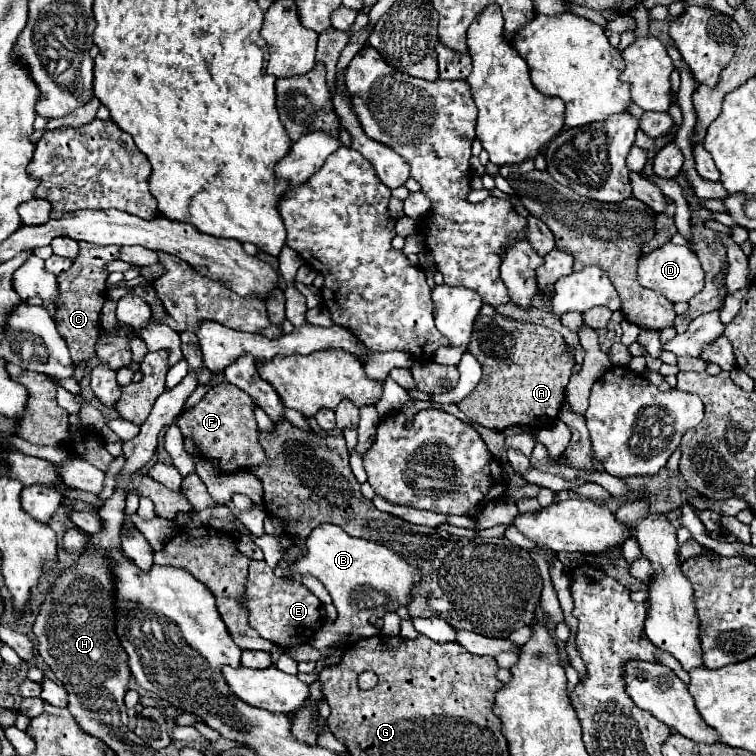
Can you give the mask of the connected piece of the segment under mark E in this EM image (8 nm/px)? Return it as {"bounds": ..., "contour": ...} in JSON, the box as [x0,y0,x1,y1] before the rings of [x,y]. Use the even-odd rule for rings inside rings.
{"bounds":[241,561,323,651],"contour":[[[251,561],[241,605],[249,611],[249,627],[283,651],[309,643],[315,631],[323,625],[321,601],[305,589],[299,579],[279,579],[265,561]]]}

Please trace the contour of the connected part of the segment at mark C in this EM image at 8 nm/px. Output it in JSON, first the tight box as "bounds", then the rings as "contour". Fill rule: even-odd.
{"bounds":[55,243,119,367],"contour":[[[79,243],[79,257],[75,259],[75,263],[71,265],[69,271],[65,271],[63,275],[57,277],[59,283],[59,303],[61,307],[55,309],[55,323],[57,323],[57,331],[59,335],[63,335],[69,351],[71,351],[71,361],[75,363],[75,367],[89,363],[95,357],[95,341],[99,337],[99,313],[101,307],[105,303],[105,279],[107,273],[103,271],[103,267],[113,261],[119,259],[119,247],[117,245],[93,245],[93,243]]]}

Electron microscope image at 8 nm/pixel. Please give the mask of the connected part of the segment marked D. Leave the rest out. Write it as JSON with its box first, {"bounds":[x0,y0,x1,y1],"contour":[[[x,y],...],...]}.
{"bounds":[637,243,703,303],"contour":[[[665,243],[659,249],[653,249],[651,253],[641,253],[639,265],[637,265],[637,279],[643,287],[665,295],[673,303],[687,301],[703,289],[701,263],[699,263],[697,255],[693,255],[693,251],[687,249],[687,245],[679,247],[673,243]]]}

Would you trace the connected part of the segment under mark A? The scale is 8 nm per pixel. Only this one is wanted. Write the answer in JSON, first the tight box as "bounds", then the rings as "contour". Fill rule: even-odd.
{"bounds":[459,313,575,431],"contour":[[[479,313],[467,351],[483,365],[483,375],[479,385],[459,403],[459,409],[471,421],[495,431],[522,425],[533,429],[549,425],[549,420],[558,418],[575,365],[563,341],[563,335],[553,329],[503,315],[489,317]]]}

